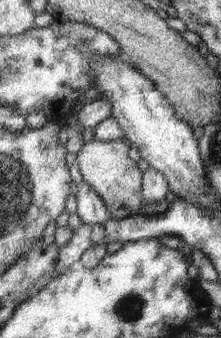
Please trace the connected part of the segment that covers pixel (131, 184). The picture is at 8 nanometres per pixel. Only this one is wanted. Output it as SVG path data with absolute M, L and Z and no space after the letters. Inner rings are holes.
M92 139L83 144L75 160L83 180L106 202L112 219L138 215L138 210L142 206L142 170L128 156L128 150L130 148L124 144L124 139L110 141Z

